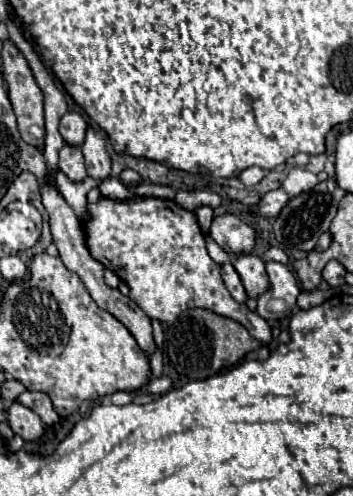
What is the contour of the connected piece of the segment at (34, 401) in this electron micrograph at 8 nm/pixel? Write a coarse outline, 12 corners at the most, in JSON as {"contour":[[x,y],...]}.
{"contour":[[24,391],[18,397],[46,425],[60,421],[46,393]]}

